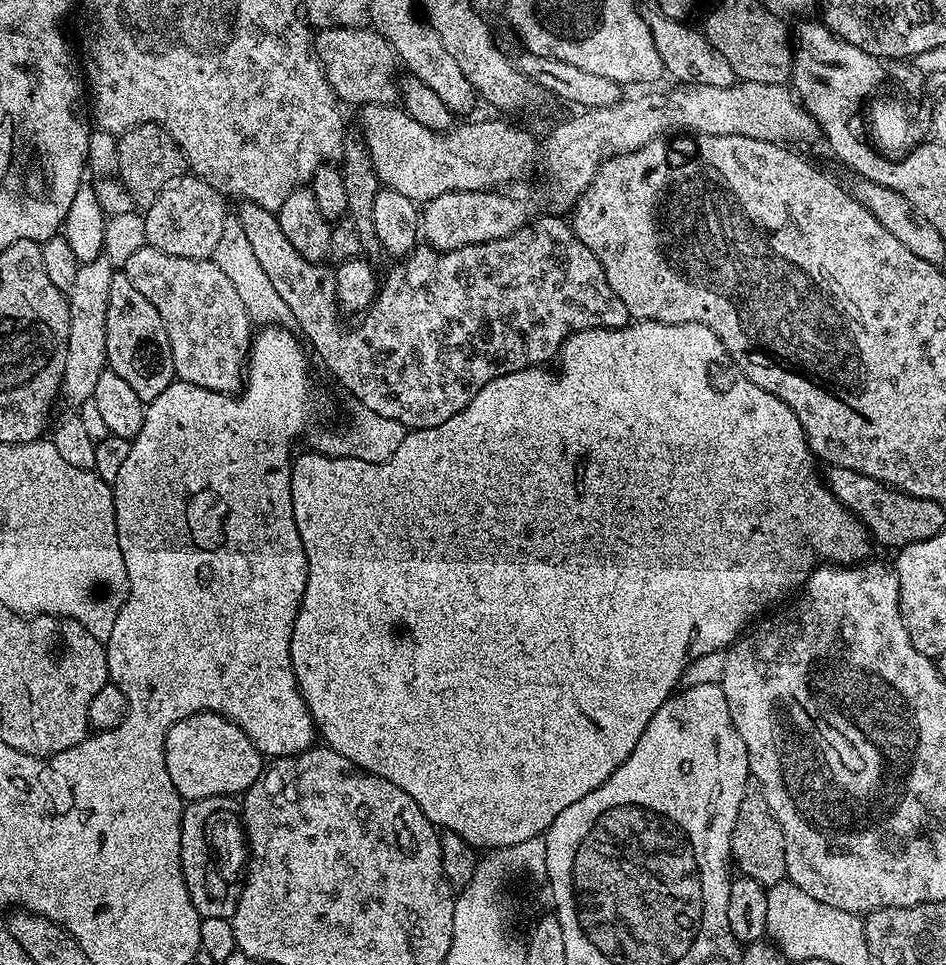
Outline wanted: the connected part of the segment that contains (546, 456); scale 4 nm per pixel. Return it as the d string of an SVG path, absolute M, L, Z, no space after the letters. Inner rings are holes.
M638 320L621 328L591 328L576 332L561 346L559 364L560 369L557 372L551 372L551 367L548 366L537 366L502 374L494 378L494 382L486 382L486 386L482 386L482 390L474 394L470 406L454 414L454 418L446 418L442 426L408 430L398 450L380 464L371 464L354 457L323 456L315 450L304 452L301 456L299 453L292 462L290 498L294 502L294 522L298 526L298 538L302 538L308 573L306 590L302 594L300 609L292 627L290 658L296 684L300 687L300 696L316 723L319 739L327 747L342 754L342 758L346 758L357 769L371 772L378 778L386 778L394 782L394 786L406 790L406 794L410 794L410 798L418 802L422 814L426 814L428 821L436 825L437 829L458 834L458 838L477 850L514 846L518 842L526 842L526 838L534 838L547 832L554 818L558 818L558 814L562 814L566 806L574 806L574 802L590 794L590 790L602 786L606 778L610 778L610 774L614 774L614 770L618 770L618 766L626 762L630 750L638 746L638 738L642 738L642 730L646 730L650 718L654 718L656 711L677 691L686 666L690 666L694 658L702 658L702 654L724 652L735 640L740 639L745 629L761 613L773 607L771 604L775 600L782 599L791 588L799 589L818 566L818 562L851 566L869 559L870 533L859 518L848 511L828 489L821 473L820 476L816 473L818 464L802 430L802 422L798 422L798 414L794 414L794 410L790 410L790 406L786 406L782 398L750 382L750 378L746 378L743 370L732 361L732 355L726 350L718 334L714 334L714 330L695 322L667 324L653 320Z

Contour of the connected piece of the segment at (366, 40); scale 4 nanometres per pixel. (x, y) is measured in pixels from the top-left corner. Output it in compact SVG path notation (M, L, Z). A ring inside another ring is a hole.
M371 27L321 28L314 36L314 51L324 68L324 76L336 91L337 101L355 106L397 103L398 57L386 38L379 36Z

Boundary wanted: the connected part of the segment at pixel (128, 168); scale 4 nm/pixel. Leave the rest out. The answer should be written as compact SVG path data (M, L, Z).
M136 124L127 132L119 133L116 144L118 179L131 194L133 205L153 204L166 182L185 175L186 161L182 150L160 124Z

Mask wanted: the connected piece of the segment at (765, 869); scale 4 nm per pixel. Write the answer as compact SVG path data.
M749 779L748 789L742 794L742 806L738 806L738 818L732 831L732 860L735 867L736 864L740 867L739 875L754 878L754 882L765 886L781 883L788 874L782 826L778 818L774 818L760 783L753 779Z

